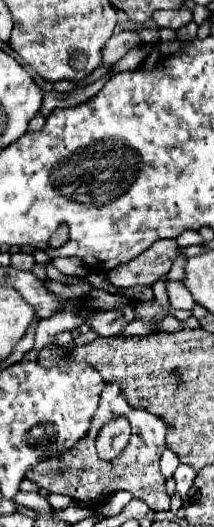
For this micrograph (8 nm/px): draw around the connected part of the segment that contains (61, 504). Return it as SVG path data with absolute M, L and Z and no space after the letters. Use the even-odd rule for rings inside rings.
M49 494L47 499L51 507L55 510L64 510L73 502L69 496L58 494Z

